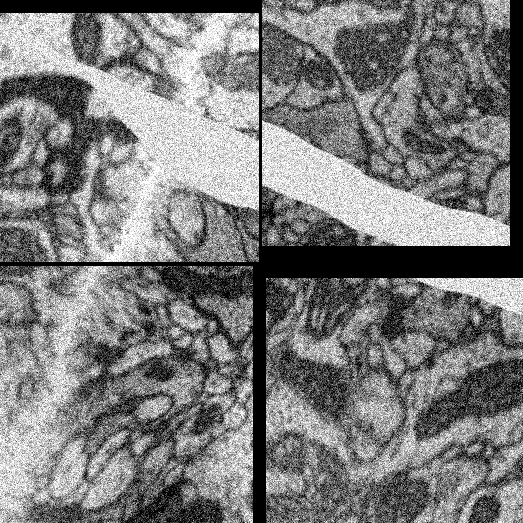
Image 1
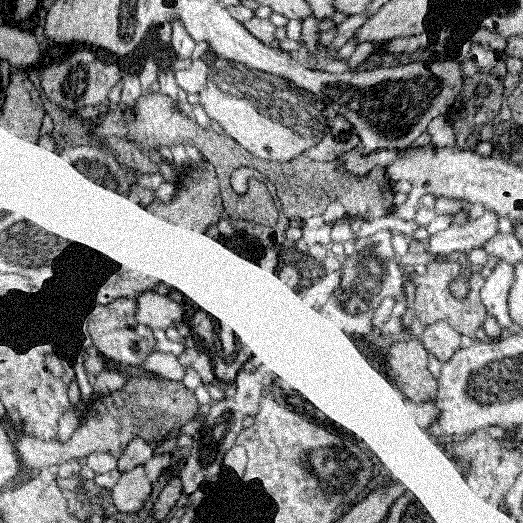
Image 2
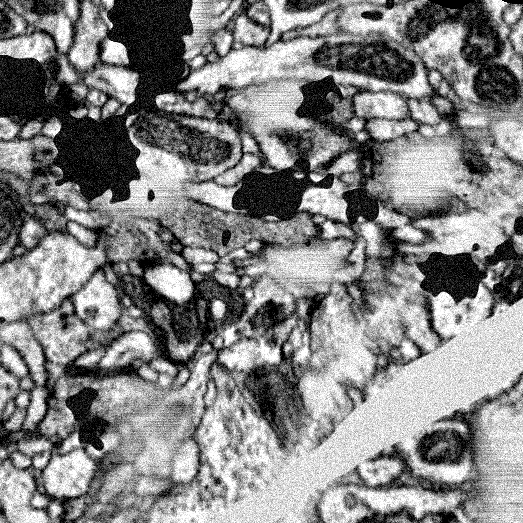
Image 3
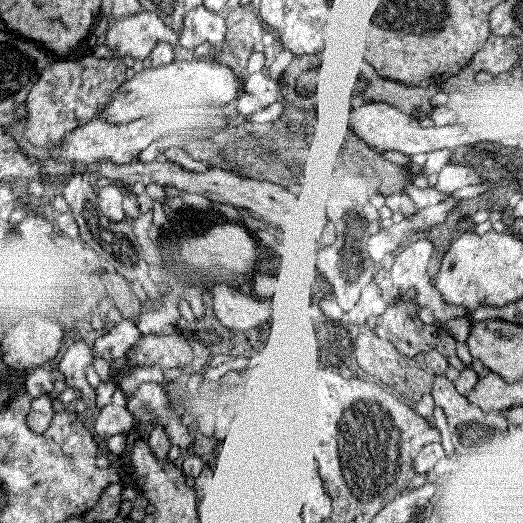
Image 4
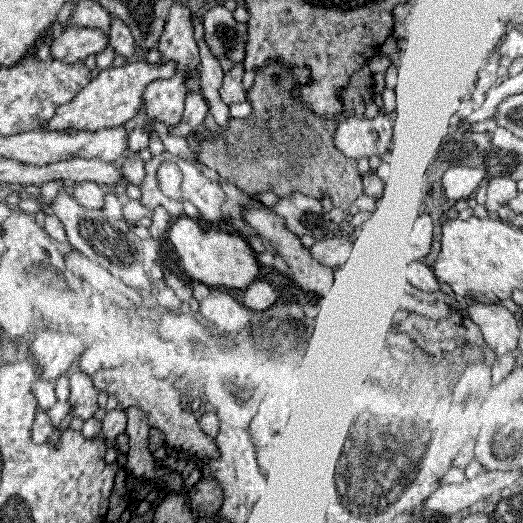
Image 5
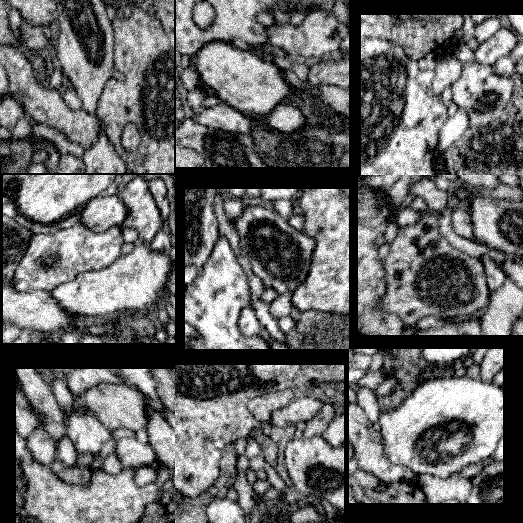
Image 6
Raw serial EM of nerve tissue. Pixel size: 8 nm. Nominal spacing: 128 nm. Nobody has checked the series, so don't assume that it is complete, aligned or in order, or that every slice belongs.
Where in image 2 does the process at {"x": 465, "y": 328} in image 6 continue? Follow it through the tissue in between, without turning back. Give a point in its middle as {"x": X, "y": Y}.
{"x": 16, "y": 367}

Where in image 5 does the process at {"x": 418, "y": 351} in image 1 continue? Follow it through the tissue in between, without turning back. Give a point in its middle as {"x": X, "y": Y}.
{"x": 503, "y": 438}

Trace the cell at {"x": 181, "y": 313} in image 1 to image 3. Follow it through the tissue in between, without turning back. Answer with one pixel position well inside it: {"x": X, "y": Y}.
{"x": 98, "y": 303}

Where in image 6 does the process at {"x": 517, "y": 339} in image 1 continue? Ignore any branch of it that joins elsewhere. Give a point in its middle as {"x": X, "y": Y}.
{"x": 423, "y": 433}

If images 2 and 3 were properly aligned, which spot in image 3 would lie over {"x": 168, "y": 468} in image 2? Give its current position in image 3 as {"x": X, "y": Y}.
{"x": 117, "y": 454}

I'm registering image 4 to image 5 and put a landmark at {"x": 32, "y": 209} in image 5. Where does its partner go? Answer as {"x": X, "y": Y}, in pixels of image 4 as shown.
{"x": 53, "y": 211}

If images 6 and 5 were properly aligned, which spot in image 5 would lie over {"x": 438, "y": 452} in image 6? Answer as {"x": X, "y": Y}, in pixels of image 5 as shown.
{"x": 480, "y": 288}

